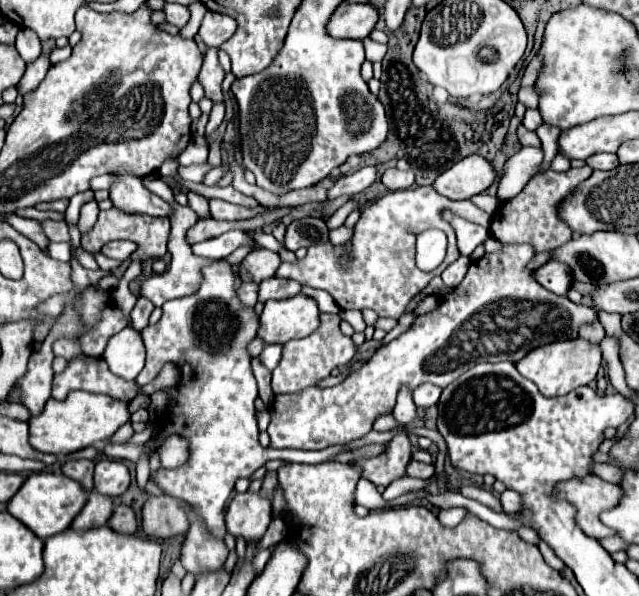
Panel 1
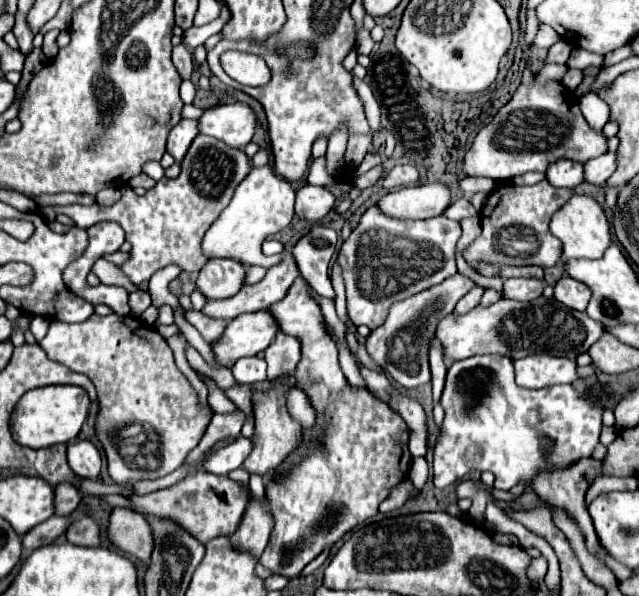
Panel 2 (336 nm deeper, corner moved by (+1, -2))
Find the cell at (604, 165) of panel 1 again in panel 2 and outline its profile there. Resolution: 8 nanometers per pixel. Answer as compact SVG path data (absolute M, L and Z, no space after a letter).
M558 160L548 168L546 178L552 186L558 188L576 188L584 182L584 164L572 160Z

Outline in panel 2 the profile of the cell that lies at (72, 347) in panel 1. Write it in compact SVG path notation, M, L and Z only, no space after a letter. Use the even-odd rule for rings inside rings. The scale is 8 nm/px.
M92 314L88 320L80 324L68 324L60 320L50 322L48 334L38 342L42 350L48 354L48 358L68 366L74 372L86 374L98 392L100 400L100 414L96 418L96 434L98 440L104 446L106 458L108 458L108 472L116 484L128 484L128 482L138 482L138 480L156 480L160 474L170 474L176 468L180 468L186 460L186 456L198 446L208 422L210 414L198 406L198 396L186 376L176 368L174 356L166 340L148 324L144 324L140 318L130 318L130 316L98 316ZM130 424L150 424L154 434L158 436L156 442L152 444L140 444L140 470L138 468L128 468L124 458L118 454L114 448L112 436L120 432L120 428L130 426Z

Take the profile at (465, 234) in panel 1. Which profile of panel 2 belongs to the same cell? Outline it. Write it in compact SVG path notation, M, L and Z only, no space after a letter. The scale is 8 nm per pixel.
M458 198L458 200L452 202L452 206L448 206L448 210L444 212L444 216L450 218L450 220L460 222L464 218L476 218L478 216L478 210L466 198Z

